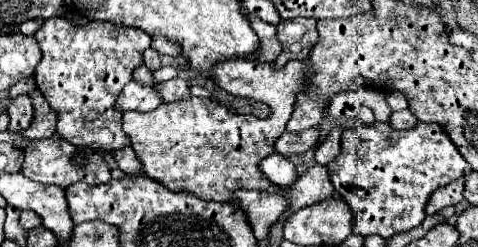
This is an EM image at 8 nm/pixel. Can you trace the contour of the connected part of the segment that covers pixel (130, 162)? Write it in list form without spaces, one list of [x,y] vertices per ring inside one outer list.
[[[125,146],[125,148],[117,150],[117,152],[111,152],[111,154],[113,154],[113,158],[115,158],[117,164],[119,164],[119,168],[121,168],[125,174],[137,174],[137,172],[139,172],[137,160],[135,160],[135,152],[133,152],[129,146]]]

